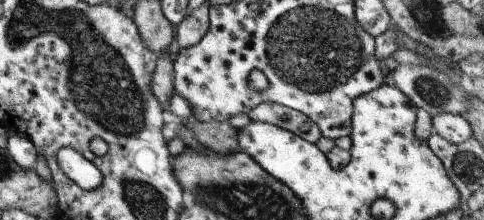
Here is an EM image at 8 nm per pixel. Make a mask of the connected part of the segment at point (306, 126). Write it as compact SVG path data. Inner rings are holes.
M261 103L250 110L248 116L252 121L271 123L294 132L310 143L316 143L322 137L319 127L308 116L283 105Z

